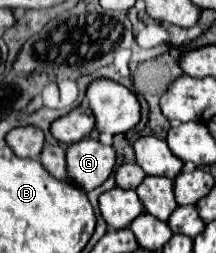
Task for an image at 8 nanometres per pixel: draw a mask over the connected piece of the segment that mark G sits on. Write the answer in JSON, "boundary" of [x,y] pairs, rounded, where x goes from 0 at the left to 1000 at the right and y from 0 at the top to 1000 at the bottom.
{"boundary":[[[389,545],[306,585],[315,696],[389,759],[417,759],[481,727],[537,648],[537,601],[519,577],[481,577],[435,545]]]}

